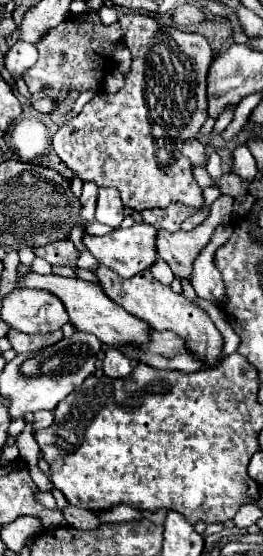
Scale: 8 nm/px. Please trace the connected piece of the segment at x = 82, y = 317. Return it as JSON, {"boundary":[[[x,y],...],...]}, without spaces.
{"boundary":[[[30,273],[28,277],[24,277],[22,285],[32,287],[32,289],[46,289],[46,291],[54,293],[64,303],[64,307],[70,315],[70,323],[78,331],[94,333],[108,347],[120,349],[122,345],[142,345],[142,343],[150,341],[150,333],[152,333],[150,325],[146,321],[126,313],[120,305],[116,305],[112,299],[108,299],[106,293],[102,293],[102,287],[98,283],[88,283],[88,281],[78,279],[78,277],[58,277],[58,275]]]}

